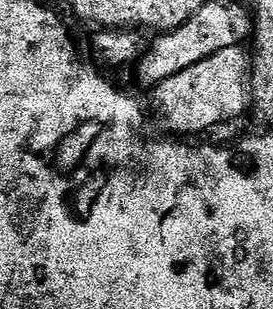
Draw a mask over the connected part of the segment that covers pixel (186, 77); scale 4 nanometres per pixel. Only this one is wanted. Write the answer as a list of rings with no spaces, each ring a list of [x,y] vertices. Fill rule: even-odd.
[[[242,46],[221,49],[221,53],[213,53],[213,57],[205,57],[205,61],[189,65],[189,69],[177,73],[177,77],[169,77],[169,81],[154,88],[155,111],[167,130],[164,132],[179,137],[195,135],[198,131],[207,131],[218,123],[237,118],[246,107],[248,110],[249,55],[243,50]]]

